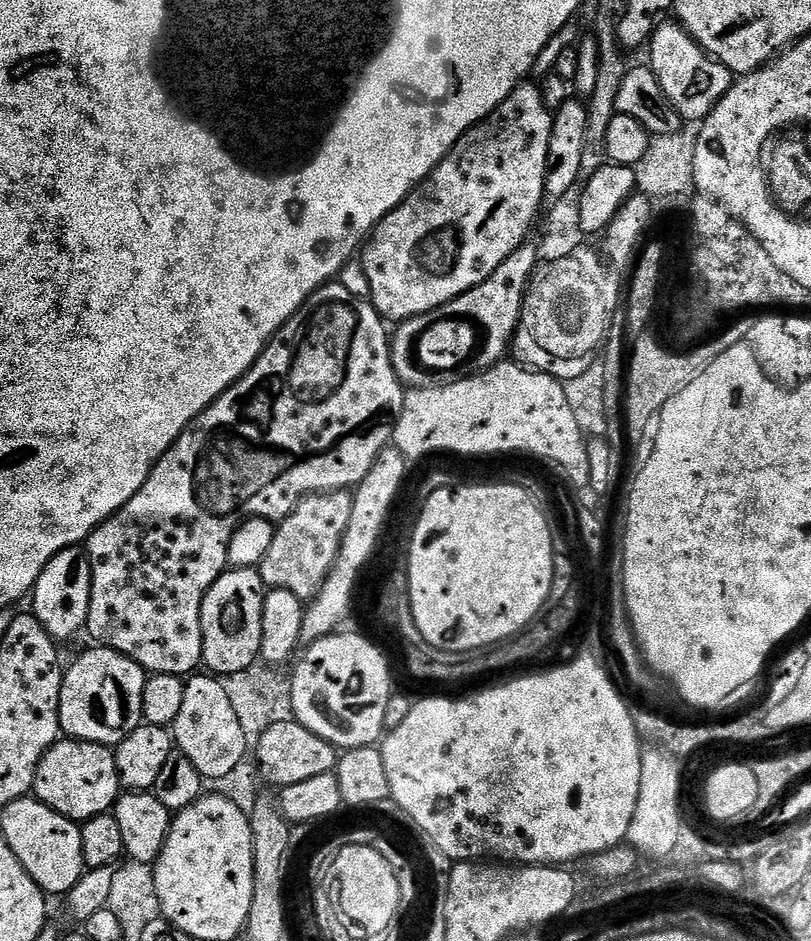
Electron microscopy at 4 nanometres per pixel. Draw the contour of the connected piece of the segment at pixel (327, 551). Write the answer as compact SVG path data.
M348 490L305 496L285 520L276 524L274 542L270 542L266 558L258 565L269 589L290 590L290 594L305 602L317 596L334 566L346 526L350 526L350 510L354 510L352 498L353 493Z

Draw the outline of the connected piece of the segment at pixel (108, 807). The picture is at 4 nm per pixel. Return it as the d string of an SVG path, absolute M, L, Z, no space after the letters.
M71 738L57 740L40 760L34 785L35 799L77 822L111 813L122 795L115 756L115 751L103 744Z

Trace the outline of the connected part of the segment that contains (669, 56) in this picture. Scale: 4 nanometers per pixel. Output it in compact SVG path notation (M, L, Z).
M664 22L656 29L650 41L650 67L658 78L666 98L685 121L702 122L734 83L734 73L718 60L713 60L679 23Z

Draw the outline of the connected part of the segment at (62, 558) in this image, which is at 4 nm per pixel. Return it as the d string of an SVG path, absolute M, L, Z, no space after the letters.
M80 546L67 548L54 554L54 558L46 562L35 588L30 593L33 608L31 611L36 621L52 635L53 640L72 640L79 632L85 631L88 623L91 589L92 571L87 551Z

